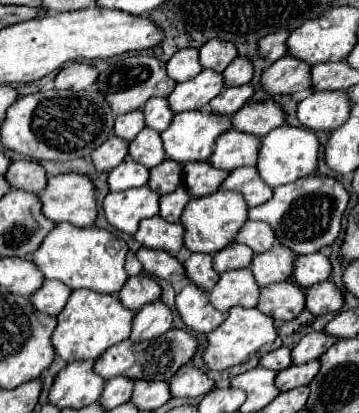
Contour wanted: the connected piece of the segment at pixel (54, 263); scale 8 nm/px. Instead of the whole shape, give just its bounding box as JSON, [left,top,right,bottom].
[31,225,127,293]

